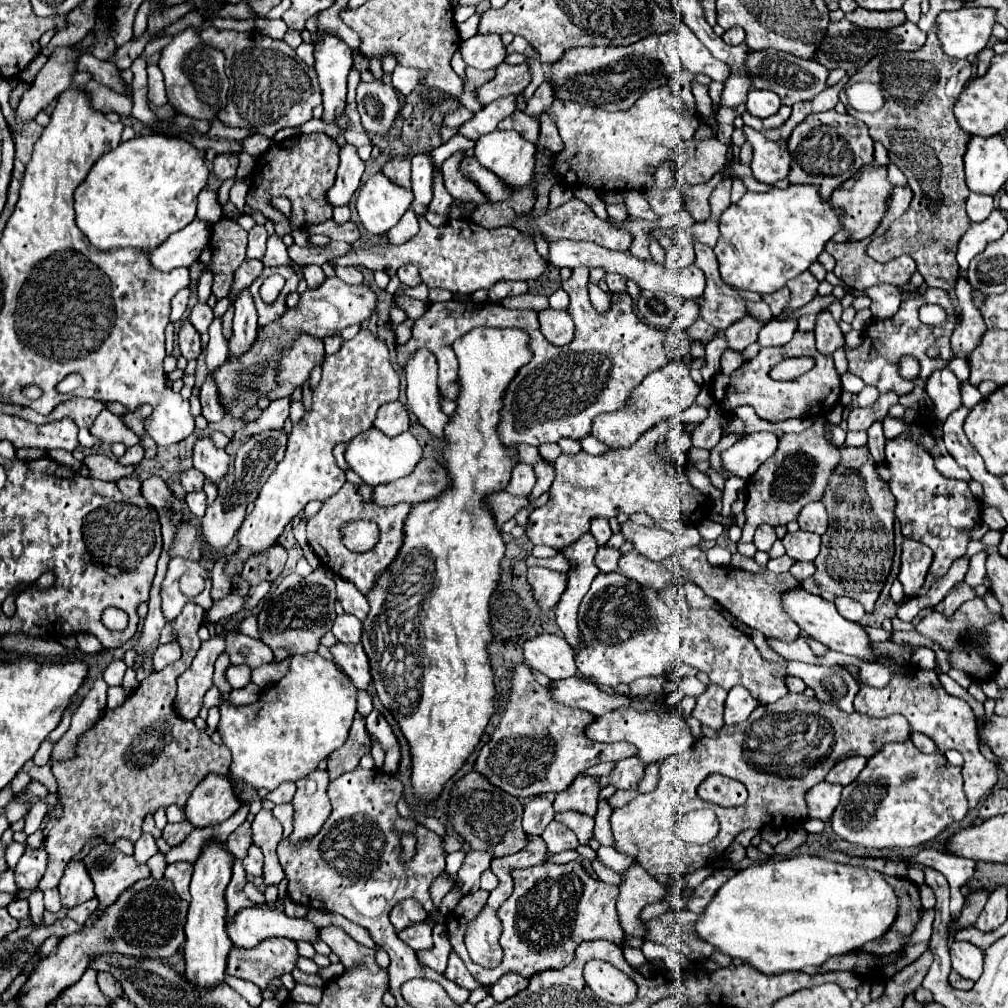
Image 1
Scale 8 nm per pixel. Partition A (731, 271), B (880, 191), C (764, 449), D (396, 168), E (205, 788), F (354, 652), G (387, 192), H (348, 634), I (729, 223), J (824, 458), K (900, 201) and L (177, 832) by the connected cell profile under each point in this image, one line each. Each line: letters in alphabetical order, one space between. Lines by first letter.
A I
B
C
D
E
F
G
H
J
K
L

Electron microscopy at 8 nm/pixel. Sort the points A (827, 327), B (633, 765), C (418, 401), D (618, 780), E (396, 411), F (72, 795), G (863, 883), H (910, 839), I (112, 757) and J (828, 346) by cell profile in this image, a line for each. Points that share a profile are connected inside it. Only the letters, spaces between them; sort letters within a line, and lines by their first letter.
A J
B D
C
E
F I
G
H

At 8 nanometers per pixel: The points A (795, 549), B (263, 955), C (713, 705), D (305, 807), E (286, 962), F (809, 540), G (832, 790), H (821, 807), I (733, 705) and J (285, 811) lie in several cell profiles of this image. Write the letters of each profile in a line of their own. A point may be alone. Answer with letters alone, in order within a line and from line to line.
A F
B E
C
D
G H
I
J

